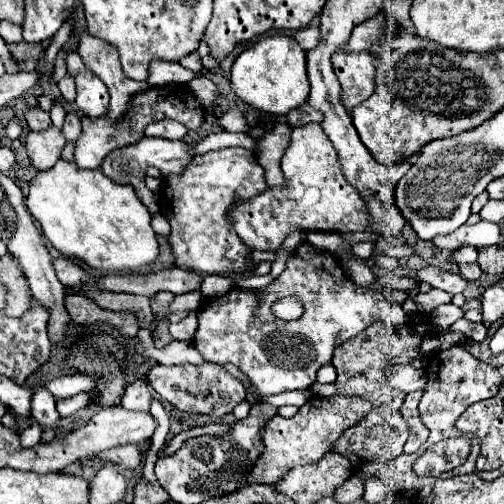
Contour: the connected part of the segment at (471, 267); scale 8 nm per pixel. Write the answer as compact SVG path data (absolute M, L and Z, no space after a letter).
M459 264L459 274L461 274L465 280L473 282L473 280L479 278L479 264Z

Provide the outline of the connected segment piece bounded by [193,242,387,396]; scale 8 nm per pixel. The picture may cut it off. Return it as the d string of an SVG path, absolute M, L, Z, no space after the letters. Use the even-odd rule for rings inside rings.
M303 242L289 256L281 276L273 280L267 288L263 290L233 288L231 292L209 300L203 306L203 310L199 310L197 314L199 328L195 332L193 344L209 362L217 362L217 364L231 362L239 366L249 376L255 392L259 392L261 396L271 396L271 394L279 394L285 390L305 390L305 388L311 388L311 384L315 382L317 370L331 362L333 350L339 344L343 344L345 340L351 340L353 336L363 332L369 324L373 324L379 318L379 308L383 302L387 302L387 298L381 292L355 286L351 280L347 280L335 256L325 254L317 250L315 246ZM283 296L297 296L303 300L305 312L299 320L287 322L287 320L279 320L273 316L271 304Z

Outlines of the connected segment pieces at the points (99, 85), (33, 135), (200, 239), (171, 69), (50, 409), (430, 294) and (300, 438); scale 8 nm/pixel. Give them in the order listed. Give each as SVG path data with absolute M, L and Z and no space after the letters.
M67 52L65 54L65 64L67 64L67 74L75 78L77 84L77 98L75 106L79 114L99 118L103 116L107 104L109 104L109 92L107 86L95 76L87 64L83 64L83 58L77 52Z
M51 126L43 132L29 132L27 138L25 138L25 148L27 148L27 154L29 154L31 168L35 172L53 168L53 164L61 156L65 142L67 140L63 138L61 130L55 128L55 126Z
M223 148L195 156L183 174L169 176L159 204L161 214L167 216L171 224L169 244L175 266L205 274L251 272L255 264L249 260L249 250L241 244L237 234L229 230L227 210L235 198L253 198L265 188L263 168L255 154L245 148Z
M153 62L153 68L149 68L147 82L151 86L167 86L167 84L187 84L199 74L183 68L179 62Z
M35 388L35 396L31 400L31 414L43 428L57 428L59 412L55 410L55 398L45 388Z
M431 288L428 292L420 292L415 298L415 303L418 312L429 313L439 305L450 303L451 299L452 295L442 292L440 289Z
M313 396L305 406L299 408L297 416L283 418L273 416L265 428L265 452L253 466L249 474L249 484L274 484L283 480L283 476L297 464L315 464L323 454L335 450L337 438L359 420L363 420L371 412L371 402L361 400L357 396Z

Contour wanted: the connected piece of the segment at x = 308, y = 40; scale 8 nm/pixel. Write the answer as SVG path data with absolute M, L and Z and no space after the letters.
M308 27L293 34L293 38L303 46L303 50L311 50L319 44L319 28Z

